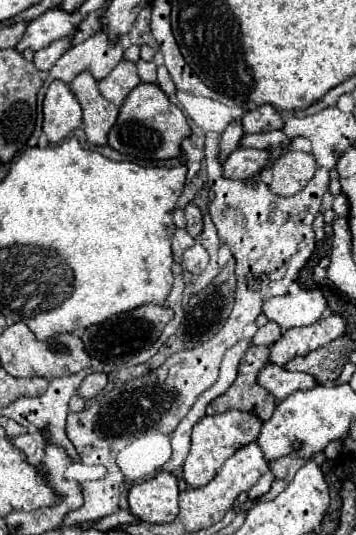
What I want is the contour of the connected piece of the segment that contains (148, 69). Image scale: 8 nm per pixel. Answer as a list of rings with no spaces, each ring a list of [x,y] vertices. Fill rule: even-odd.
[[[139,60],[137,62],[137,72],[141,76],[141,82],[155,82],[155,78],[157,78],[157,66],[153,62]]]

